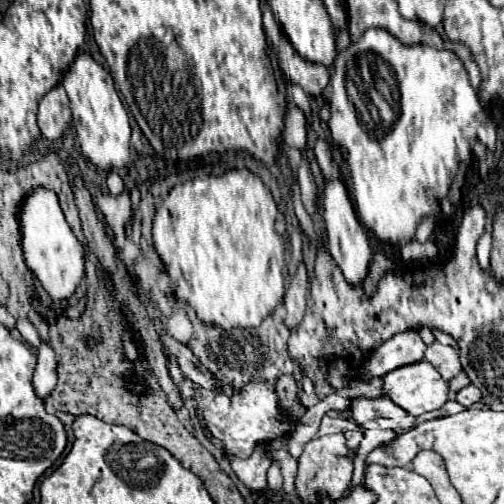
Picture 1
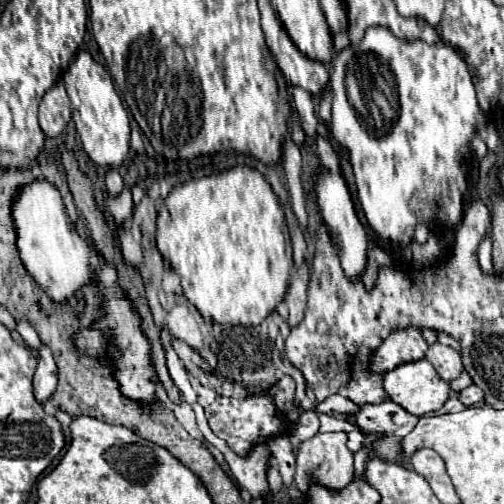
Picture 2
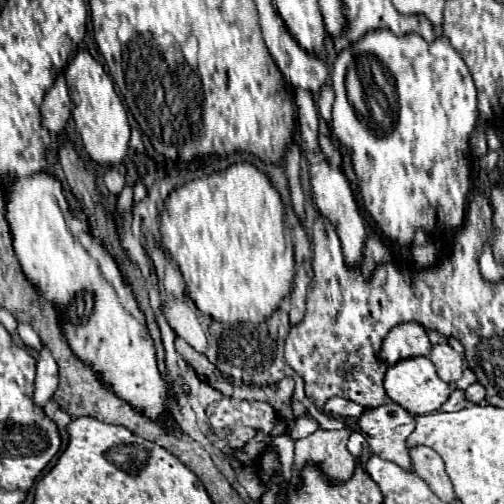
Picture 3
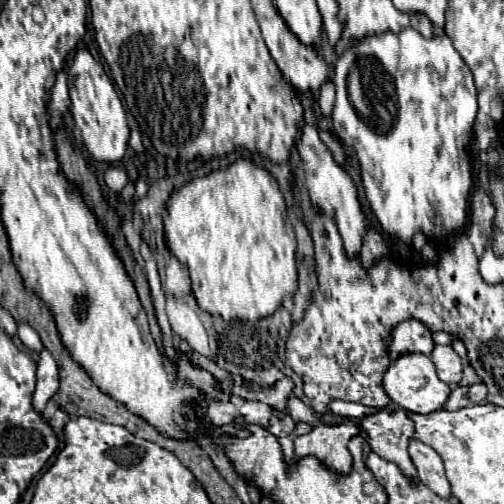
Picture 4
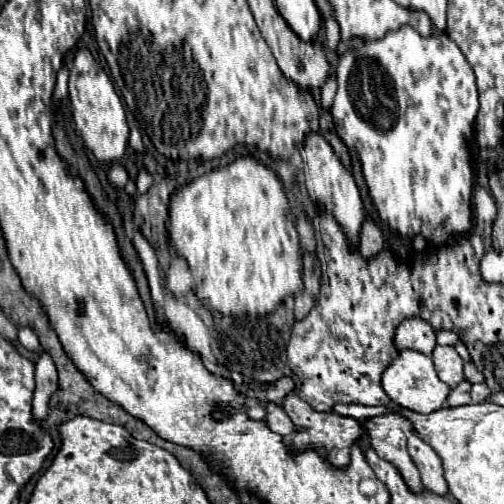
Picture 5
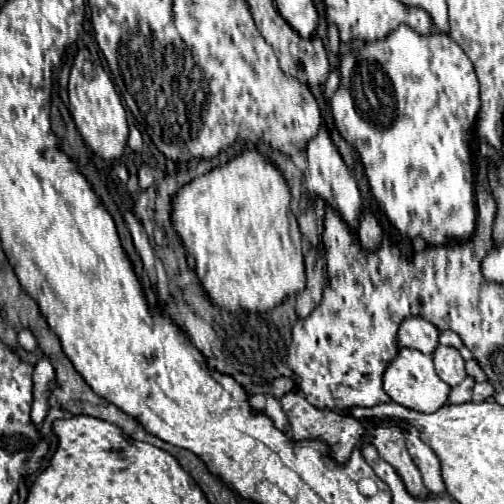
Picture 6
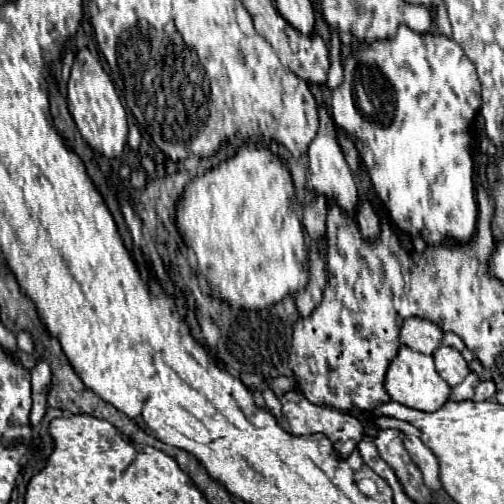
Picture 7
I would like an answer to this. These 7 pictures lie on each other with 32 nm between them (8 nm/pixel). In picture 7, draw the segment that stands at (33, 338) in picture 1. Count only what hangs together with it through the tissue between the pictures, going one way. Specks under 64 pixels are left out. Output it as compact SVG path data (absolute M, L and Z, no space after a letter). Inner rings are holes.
M19 332L16 337L18 349L29 354L34 353L34 342L27 332Z

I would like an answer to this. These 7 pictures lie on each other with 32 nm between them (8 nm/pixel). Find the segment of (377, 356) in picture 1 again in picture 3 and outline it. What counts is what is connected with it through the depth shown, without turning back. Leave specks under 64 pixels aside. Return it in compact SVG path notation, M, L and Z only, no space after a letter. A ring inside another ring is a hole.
M406 322L390 330L384 340L380 358L388 364L396 364L402 358L410 356L428 356L432 344L428 340L428 330L422 324Z

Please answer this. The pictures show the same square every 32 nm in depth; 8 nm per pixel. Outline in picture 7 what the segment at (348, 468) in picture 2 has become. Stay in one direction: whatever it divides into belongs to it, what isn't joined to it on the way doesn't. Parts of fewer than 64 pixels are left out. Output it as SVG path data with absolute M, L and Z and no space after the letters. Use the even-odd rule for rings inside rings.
M292 390L292 392L286 392L282 398L282 414L290 426L290 432L292 434L314 434L314 432L324 432L334 448L338 450L340 456L348 456L356 444L362 440L364 436L364 426L360 424L360 420L348 412L342 412L342 410L336 410L336 408L330 408L330 406L318 406L318 404L312 404L300 390Z

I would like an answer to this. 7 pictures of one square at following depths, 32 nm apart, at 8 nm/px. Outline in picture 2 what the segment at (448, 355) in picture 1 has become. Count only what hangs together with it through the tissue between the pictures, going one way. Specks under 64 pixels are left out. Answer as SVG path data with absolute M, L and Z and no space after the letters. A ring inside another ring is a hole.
M436 342L436 344L430 346L426 358L432 362L432 366L434 366L436 372L440 374L440 378L446 380L446 382L458 378L458 376L462 374L462 370L464 370L460 354L458 354L454 348L444 346L444 344L440 344L440 342Z

